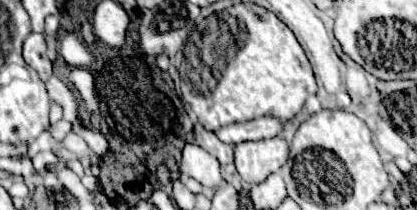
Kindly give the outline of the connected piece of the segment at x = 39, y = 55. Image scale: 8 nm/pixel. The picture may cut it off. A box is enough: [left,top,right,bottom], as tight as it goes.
[23,31,53,81]

